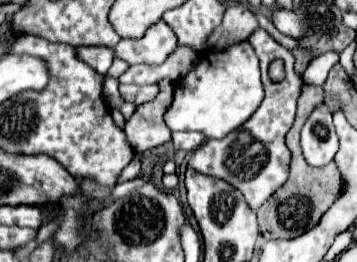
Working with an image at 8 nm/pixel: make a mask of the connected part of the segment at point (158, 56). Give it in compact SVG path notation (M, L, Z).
M157 21L147 29L147 33L139 39L121 39L115 47L115 55L125 59L127 63L147 63L159 65L175 51L177 37L165 21Z

